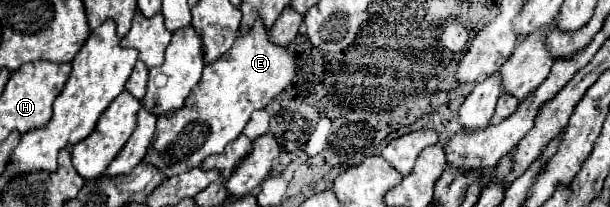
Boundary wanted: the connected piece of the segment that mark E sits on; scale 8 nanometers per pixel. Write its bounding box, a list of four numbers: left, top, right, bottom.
[144,19,296,177]

